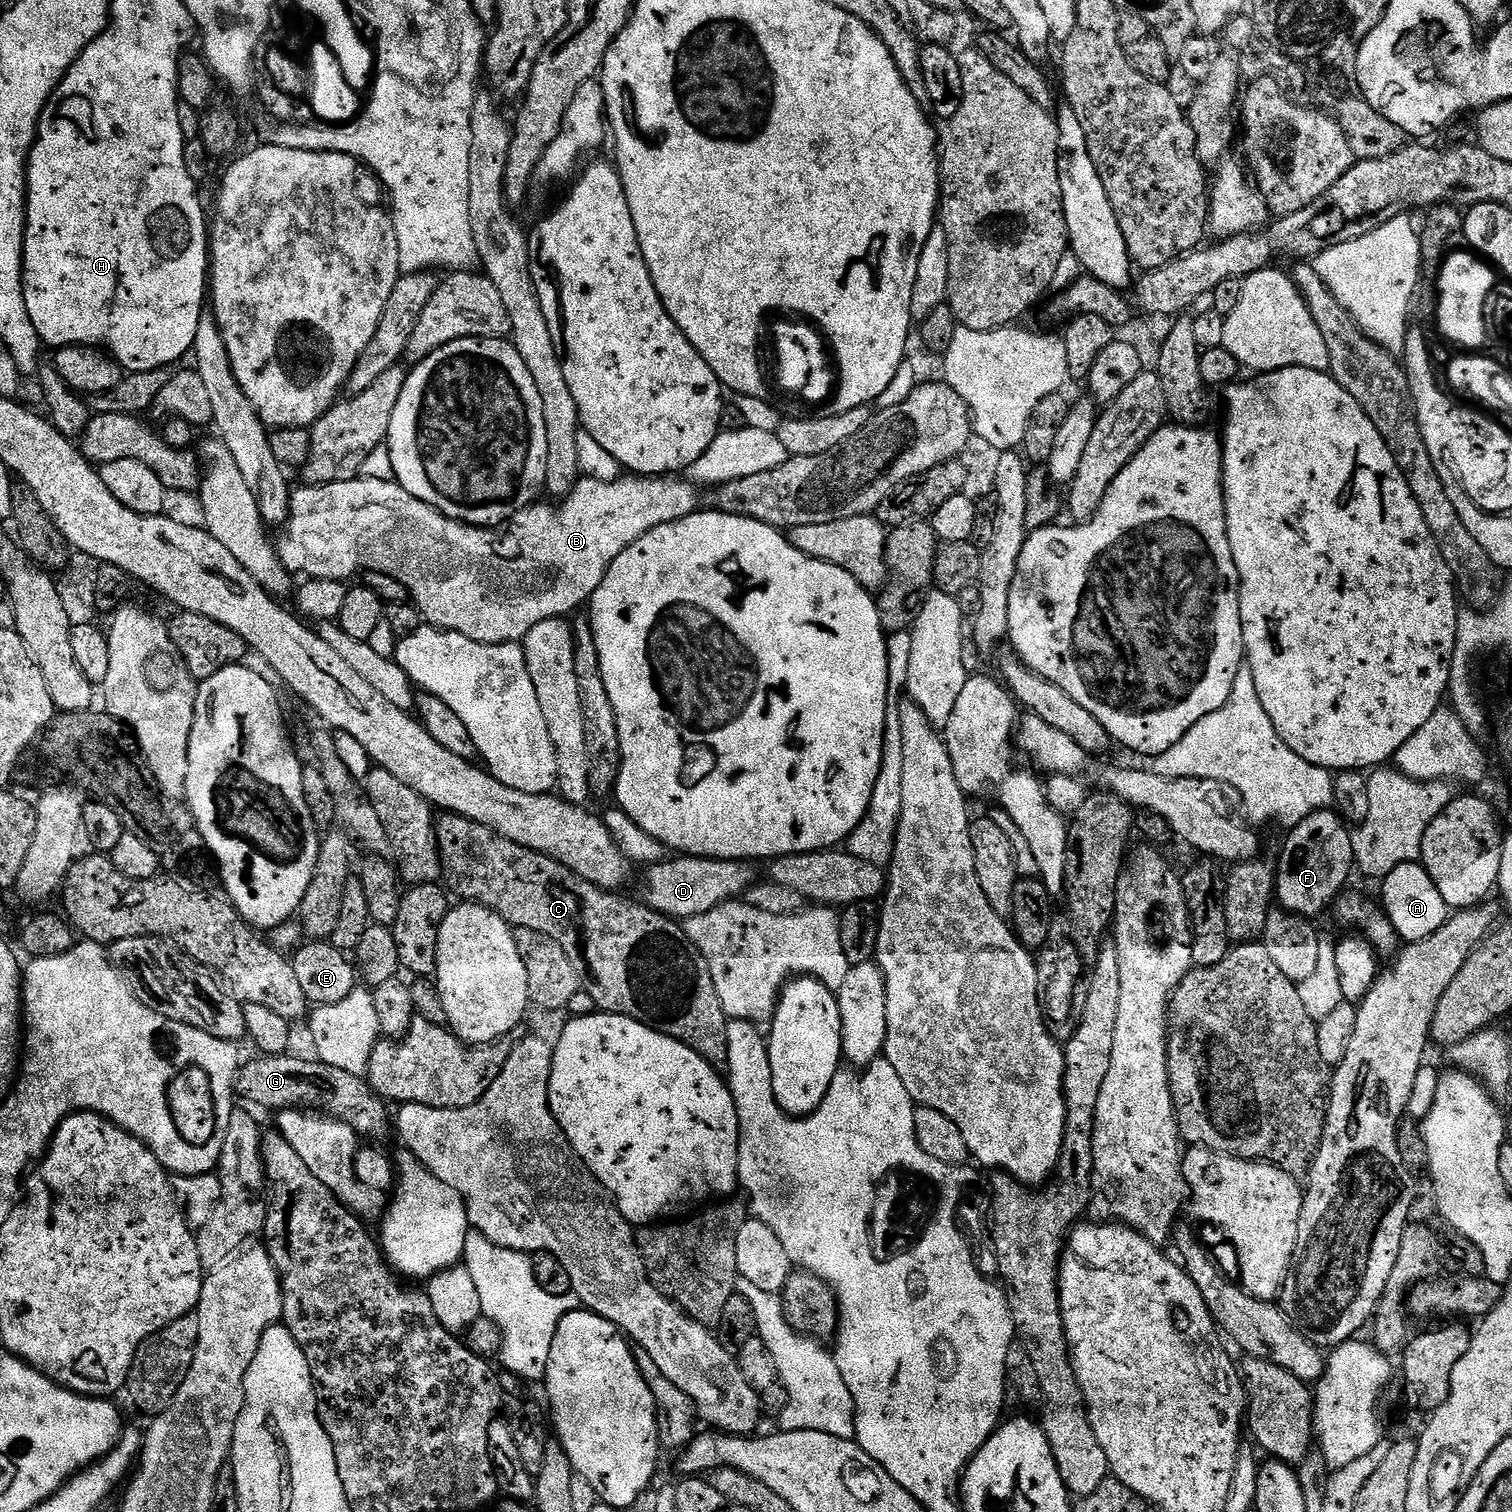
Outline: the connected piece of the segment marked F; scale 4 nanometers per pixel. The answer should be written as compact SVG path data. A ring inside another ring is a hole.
M1325 810L1310 814L1297 828L1287 833L1288 841L1280 852L1280 865L1274 868L1274 896L1279 907L1294 916L1317 918L1335 905L1338 897L1345 891L1348 879L1354 873L1355 854L1352 849L1352 832L1349 825L1335 811Z

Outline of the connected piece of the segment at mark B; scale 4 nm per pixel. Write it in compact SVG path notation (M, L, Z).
M635 474L621 475L619 480L613 480L612 482L582 478L574 486L572 493L563 497L563 500L559 503L561 504L560 508L555 508L552 504L544 504L545 502L537 502L531 504L529 508L523 508L517 516L513 516L507 524L499 528L475 528L472 524L463 524L460 520L452 520L448 516L443 516L437 508L431 508L426 502L414 498L414 494L406 491L401 484L390 480L357 478L346 482L334 482L333 484L321 484L319 486L300 486L297 492L295 489L290 496L288 518L286 527L283 529L285 532L281 534L280 540L278 536L275 546L284 567L293 574L301 572L301 577L304 578L338 580L341 582L348 582L348 579L359 568L364 568L365 573L390 574L390 578L402 582L402 586L406 586L411 603L415 604L425 625L442 628L445 632L457 632L474 642L510 644L523 641L524 636L530 634L530 630L534 630L534 626L538 626L540 622L571 617L570 614L575 608L580 607L582 604L587 605L591 601L593 594L598 590L606 570L614 562L614 558L618 558L618 554L622 554L622 550L626 550L626 546L638 542L638 538L642 538L642 534L646 534L658 526L681 520L697 511L696 492L698 492L697 485L684 478L653 478Z

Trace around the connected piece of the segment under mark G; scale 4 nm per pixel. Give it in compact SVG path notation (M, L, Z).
M257 1055L257 1060L241 1063L236 1074L235 1091L244 1100L257 1104L260 1108L307 1109L324 1113L341 1120L355 1130L360 1138L369 1136L369 1141L380 1142L390 1132L389 1105L369 1087L364 1076L348 1074L337 1067L320 1063L316 1058L303 1060L300 1056Z

